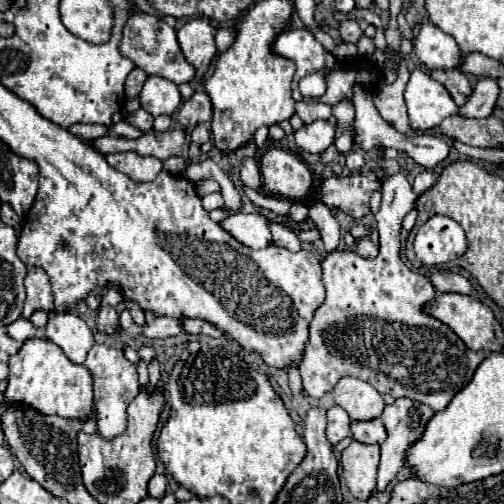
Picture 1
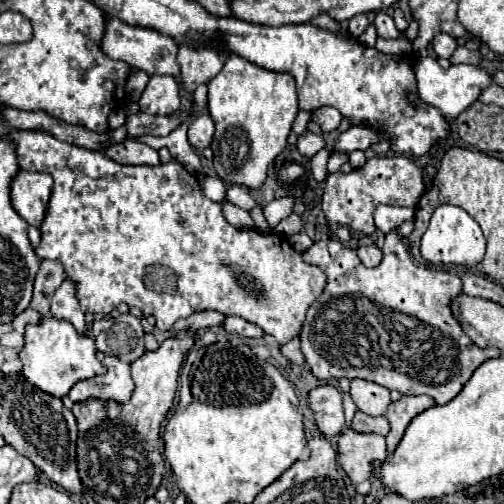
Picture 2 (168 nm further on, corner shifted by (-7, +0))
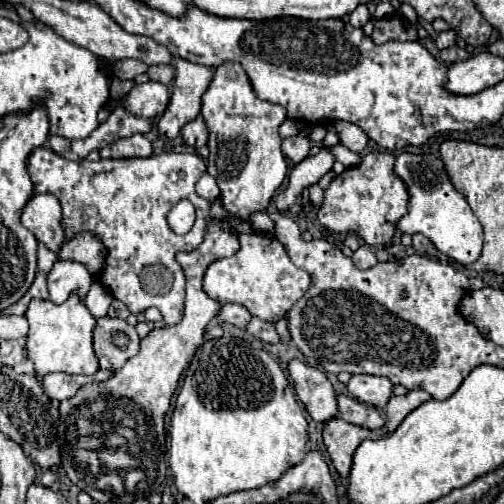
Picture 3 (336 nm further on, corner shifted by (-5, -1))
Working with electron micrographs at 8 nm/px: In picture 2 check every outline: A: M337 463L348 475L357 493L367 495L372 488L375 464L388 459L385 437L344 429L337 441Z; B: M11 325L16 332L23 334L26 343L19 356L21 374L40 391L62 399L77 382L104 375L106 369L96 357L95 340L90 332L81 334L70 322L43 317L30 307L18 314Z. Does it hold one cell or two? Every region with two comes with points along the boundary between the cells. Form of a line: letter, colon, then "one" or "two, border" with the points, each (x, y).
A: one
B: two, border (43, 317), (37, 324), (29, 324), (23, 333)

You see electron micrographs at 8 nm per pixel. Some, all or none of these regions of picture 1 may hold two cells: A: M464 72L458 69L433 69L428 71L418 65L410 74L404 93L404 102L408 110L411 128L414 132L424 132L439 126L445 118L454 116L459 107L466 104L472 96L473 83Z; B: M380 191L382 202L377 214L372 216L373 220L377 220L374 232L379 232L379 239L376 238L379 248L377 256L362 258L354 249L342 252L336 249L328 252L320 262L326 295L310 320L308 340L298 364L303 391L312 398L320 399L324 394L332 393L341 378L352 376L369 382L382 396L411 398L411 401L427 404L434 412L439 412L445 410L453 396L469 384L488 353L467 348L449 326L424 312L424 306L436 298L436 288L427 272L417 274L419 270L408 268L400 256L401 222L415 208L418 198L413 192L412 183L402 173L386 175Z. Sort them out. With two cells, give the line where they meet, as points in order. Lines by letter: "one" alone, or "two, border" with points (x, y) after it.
A: two, border (430, 71), (430, 74), (447, 89), (458, 107)
B: one

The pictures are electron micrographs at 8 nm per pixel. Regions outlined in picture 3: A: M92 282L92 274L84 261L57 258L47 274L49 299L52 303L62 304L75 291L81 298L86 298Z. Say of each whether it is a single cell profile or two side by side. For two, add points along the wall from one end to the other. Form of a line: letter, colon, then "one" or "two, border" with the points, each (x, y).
A: one

